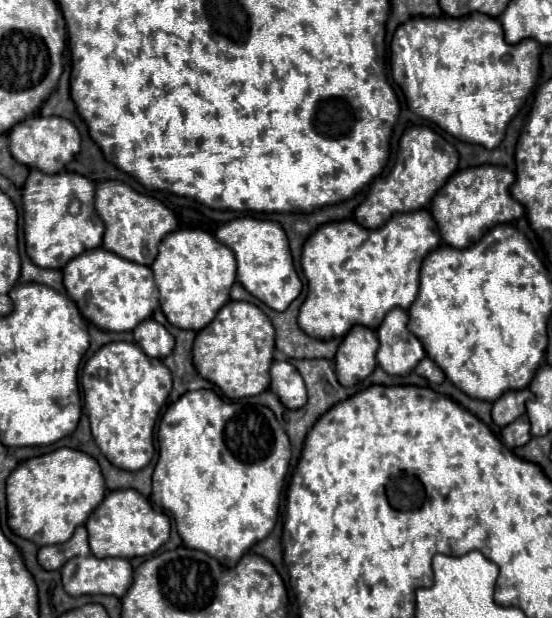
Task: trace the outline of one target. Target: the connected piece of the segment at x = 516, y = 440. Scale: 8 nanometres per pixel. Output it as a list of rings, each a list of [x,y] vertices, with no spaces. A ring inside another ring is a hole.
[[[520,416],[520,420],[514,420],[512,424],[508,424],[508,428],[502,430],[502,438],[504,438],[506,446],[510,446],[510,448],[524,446],[532,438],[528,416]]]

